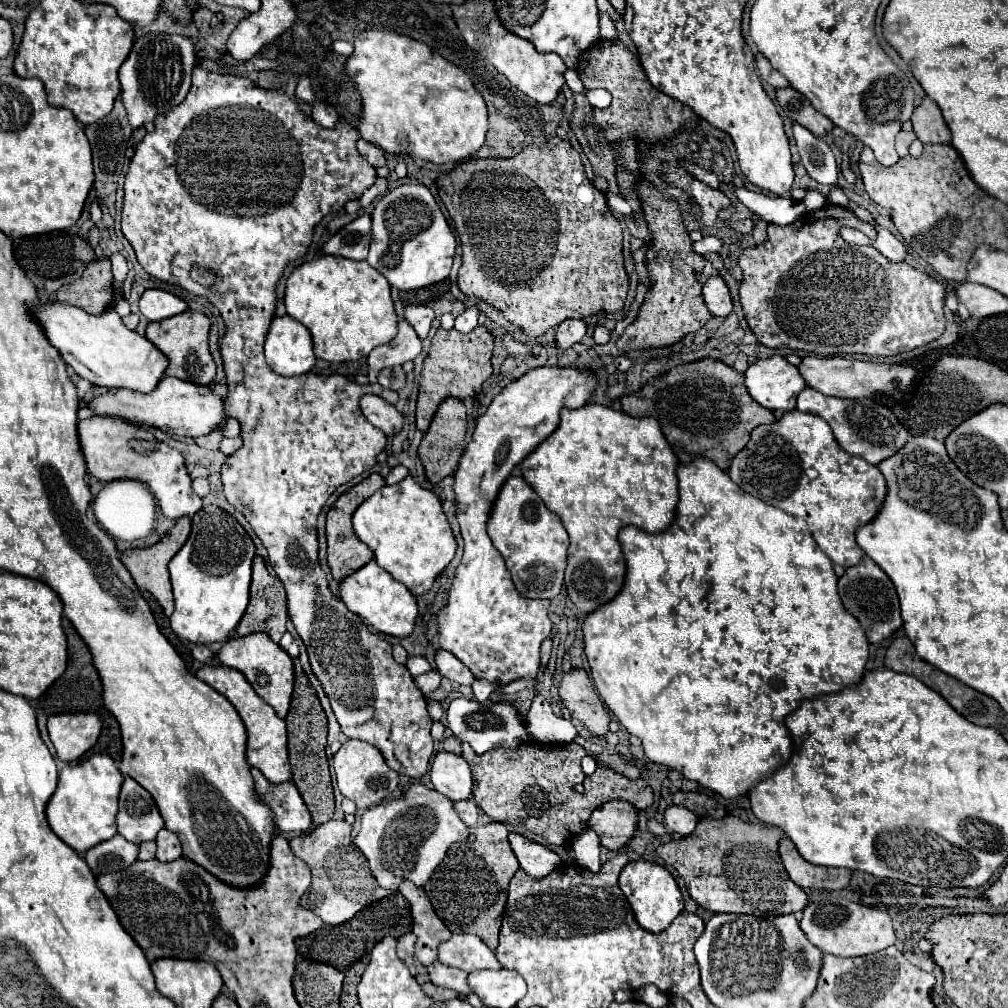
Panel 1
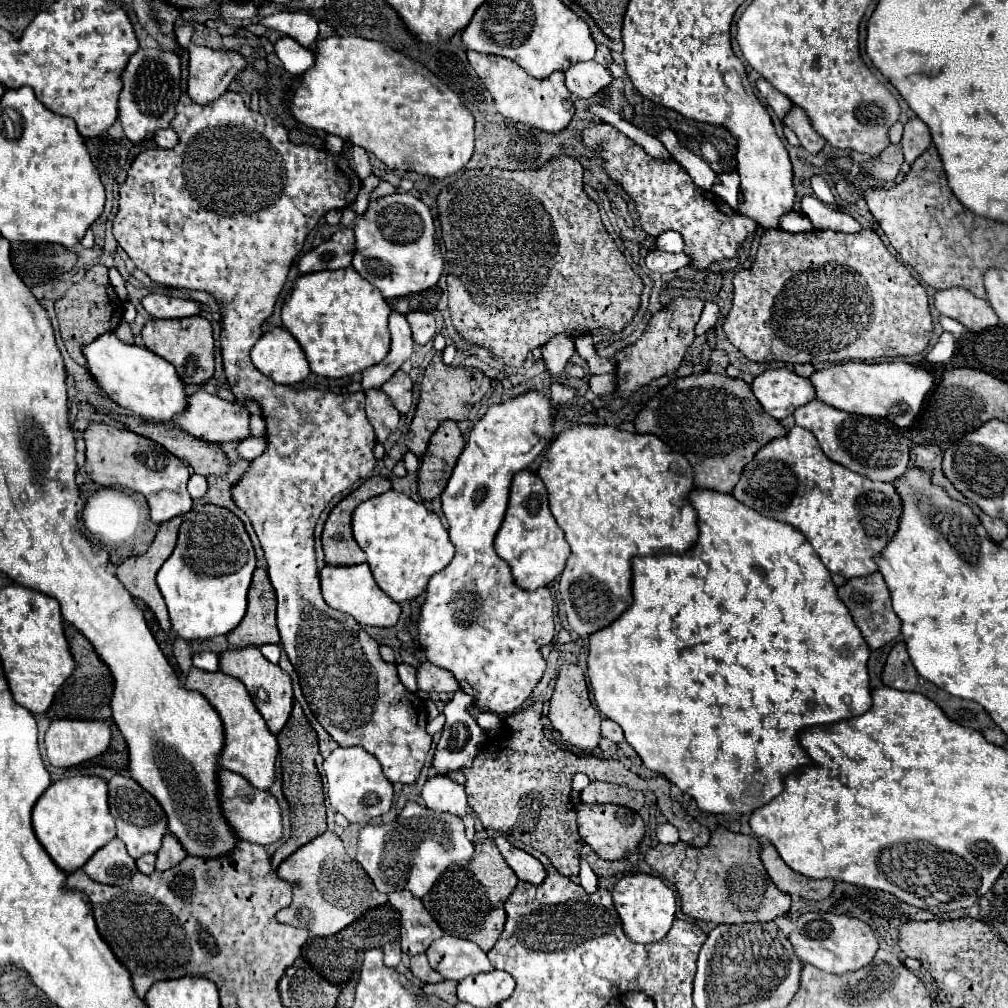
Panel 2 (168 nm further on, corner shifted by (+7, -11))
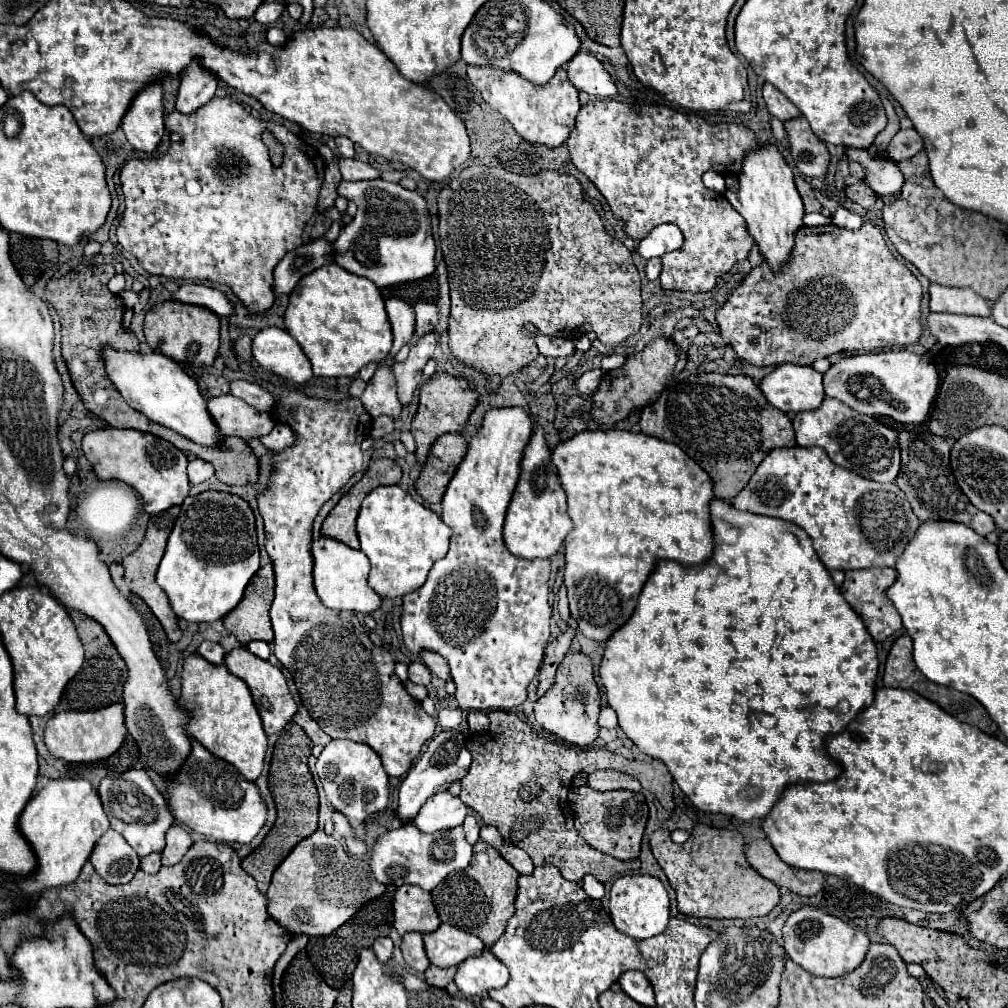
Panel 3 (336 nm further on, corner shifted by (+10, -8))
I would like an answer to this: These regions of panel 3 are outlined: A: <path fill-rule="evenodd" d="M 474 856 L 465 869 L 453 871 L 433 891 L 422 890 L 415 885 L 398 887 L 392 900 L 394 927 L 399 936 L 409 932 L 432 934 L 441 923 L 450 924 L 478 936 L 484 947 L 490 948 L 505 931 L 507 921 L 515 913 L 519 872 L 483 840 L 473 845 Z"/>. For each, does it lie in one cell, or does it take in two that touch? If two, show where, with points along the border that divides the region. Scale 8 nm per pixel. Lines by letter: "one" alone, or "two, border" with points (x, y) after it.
A: two, border (430, 891), (434, 910), (442, 922)

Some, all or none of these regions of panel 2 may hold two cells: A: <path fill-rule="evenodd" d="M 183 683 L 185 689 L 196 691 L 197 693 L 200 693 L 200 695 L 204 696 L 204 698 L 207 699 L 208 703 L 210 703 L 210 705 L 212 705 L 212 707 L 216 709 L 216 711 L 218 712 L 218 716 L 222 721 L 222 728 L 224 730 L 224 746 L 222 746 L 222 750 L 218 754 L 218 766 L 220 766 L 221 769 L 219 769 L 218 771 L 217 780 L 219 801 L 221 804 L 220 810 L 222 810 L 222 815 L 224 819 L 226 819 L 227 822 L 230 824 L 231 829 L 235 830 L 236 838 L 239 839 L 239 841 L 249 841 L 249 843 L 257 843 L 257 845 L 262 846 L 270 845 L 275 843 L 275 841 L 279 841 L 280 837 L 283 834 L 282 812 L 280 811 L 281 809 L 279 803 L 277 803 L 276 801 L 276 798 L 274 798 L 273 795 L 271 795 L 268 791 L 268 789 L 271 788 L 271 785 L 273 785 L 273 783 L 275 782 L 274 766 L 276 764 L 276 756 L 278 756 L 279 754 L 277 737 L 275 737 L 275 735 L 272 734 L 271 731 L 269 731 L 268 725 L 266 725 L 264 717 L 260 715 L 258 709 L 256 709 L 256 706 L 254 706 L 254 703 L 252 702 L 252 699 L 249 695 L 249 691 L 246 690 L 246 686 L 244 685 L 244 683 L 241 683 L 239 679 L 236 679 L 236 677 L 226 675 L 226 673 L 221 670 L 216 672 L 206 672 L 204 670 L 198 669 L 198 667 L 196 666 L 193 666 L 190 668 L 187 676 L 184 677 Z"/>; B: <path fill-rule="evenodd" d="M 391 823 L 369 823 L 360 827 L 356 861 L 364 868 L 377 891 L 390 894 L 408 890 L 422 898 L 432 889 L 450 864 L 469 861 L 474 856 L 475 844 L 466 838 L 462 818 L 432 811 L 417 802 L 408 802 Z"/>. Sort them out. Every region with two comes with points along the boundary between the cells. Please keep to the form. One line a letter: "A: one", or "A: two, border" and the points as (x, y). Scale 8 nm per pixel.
A: two, border (221, 769), (225, 768), (237, 772), (253, 786), (267, 790)
B: one

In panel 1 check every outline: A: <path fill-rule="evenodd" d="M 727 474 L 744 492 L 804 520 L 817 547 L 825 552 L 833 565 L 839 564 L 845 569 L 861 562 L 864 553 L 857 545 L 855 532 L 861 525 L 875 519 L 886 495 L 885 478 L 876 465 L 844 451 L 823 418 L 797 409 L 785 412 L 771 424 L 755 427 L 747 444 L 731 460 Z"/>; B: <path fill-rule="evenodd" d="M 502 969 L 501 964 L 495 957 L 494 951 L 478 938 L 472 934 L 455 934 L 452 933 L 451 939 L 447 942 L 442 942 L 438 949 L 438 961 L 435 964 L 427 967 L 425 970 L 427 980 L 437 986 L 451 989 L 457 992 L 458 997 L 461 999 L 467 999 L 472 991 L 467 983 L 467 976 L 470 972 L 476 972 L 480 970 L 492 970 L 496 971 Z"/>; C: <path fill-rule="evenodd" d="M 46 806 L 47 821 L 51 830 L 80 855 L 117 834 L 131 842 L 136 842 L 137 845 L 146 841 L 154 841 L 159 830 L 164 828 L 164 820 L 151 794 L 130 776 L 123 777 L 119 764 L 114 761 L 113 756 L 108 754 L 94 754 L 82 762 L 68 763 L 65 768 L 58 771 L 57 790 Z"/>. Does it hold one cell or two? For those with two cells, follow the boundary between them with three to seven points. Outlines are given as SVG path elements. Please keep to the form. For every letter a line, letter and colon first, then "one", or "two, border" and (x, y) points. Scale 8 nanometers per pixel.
A: one
B: two, border (437, 961), (462, 969), (467, 973)
C: two, border (124, 777), (117, 798), (117, 813), (115, 815), (118, 833)

